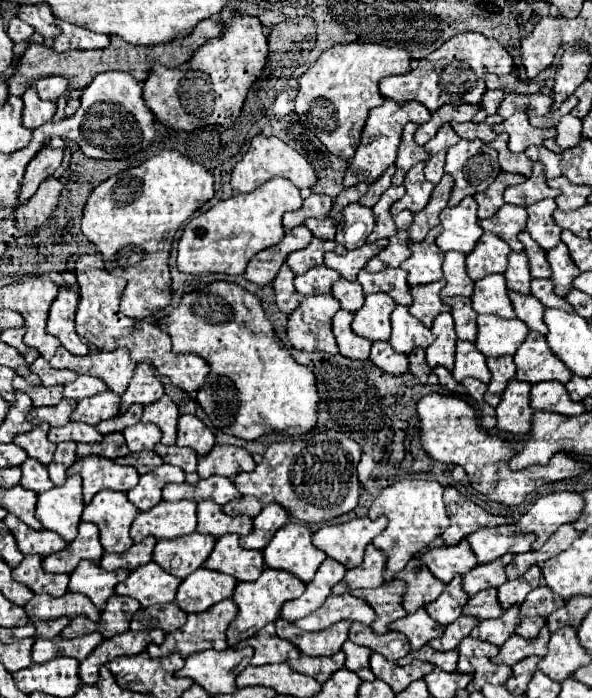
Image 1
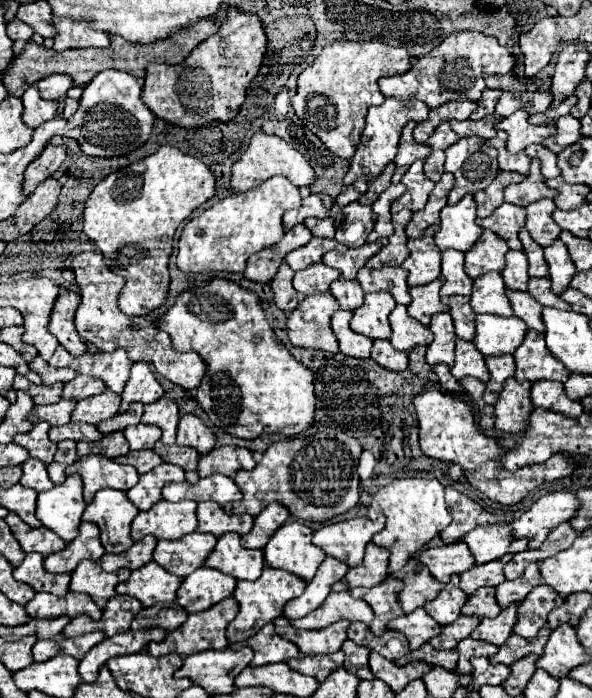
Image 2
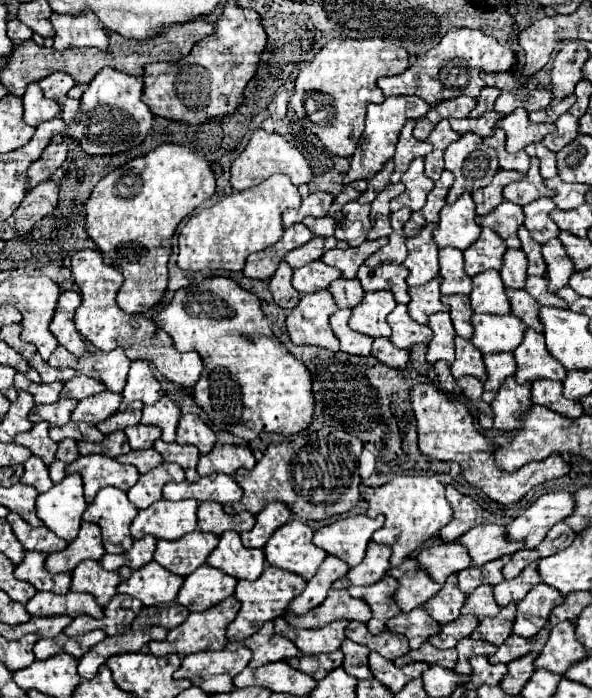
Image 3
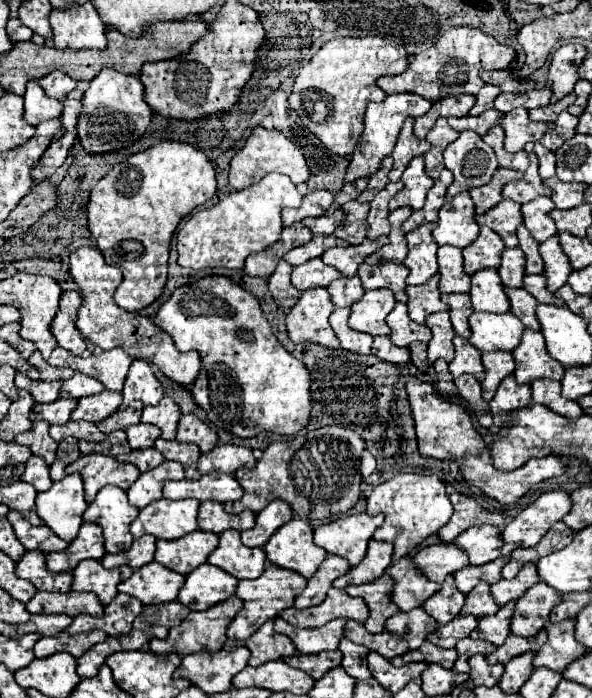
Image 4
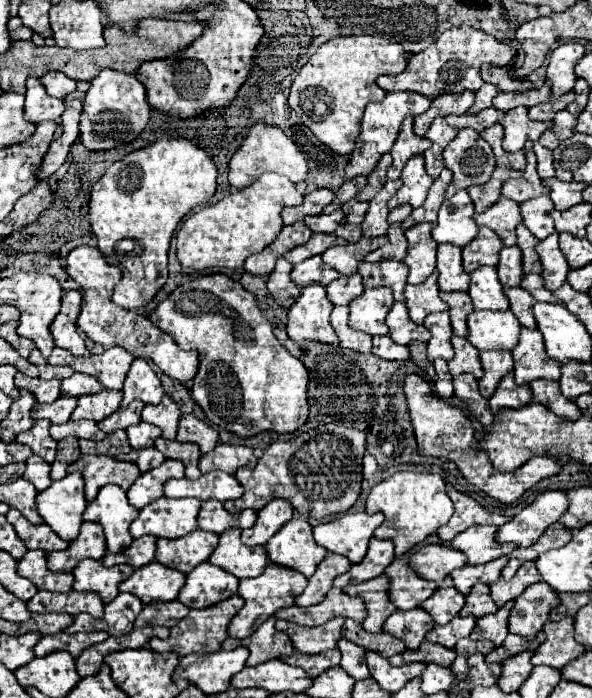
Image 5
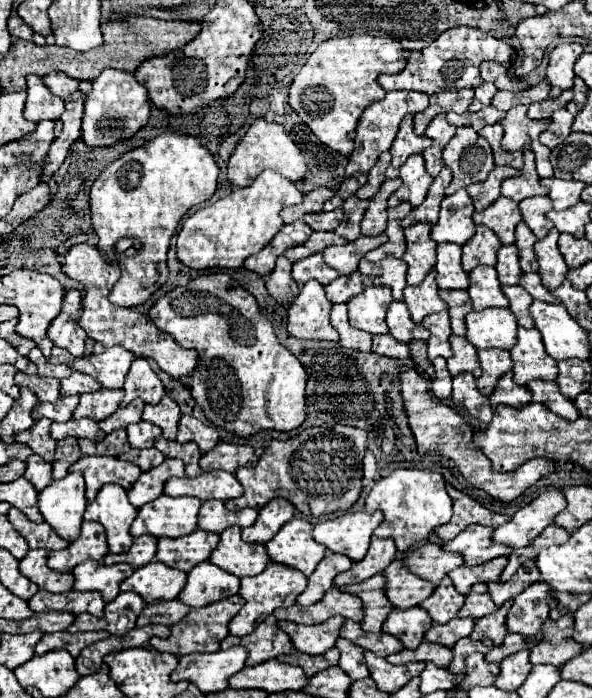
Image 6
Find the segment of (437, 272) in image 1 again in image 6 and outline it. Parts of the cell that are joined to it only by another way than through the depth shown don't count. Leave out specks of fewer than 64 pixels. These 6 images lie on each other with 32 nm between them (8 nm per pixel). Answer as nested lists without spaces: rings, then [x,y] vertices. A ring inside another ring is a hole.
[[[420,222],[406,228],[406,254],[404,262],[408,264],[408,284],[420,284],[426,274],[436,266],[436,242],[430,238],[432,224]]]

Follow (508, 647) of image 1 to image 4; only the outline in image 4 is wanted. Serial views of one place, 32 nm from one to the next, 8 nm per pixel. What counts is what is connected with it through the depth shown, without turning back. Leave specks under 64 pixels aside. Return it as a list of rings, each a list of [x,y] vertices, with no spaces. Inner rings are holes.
[[[510,634],[510,636],[506,638],[506,642],[504,642],[496,652],[492,652],[490,656],[486,656],[486,660],[488,660],[488,664],[498,664],[498,662],[506,664],[508,660],[512,660],[512,658],[524,654],[524,652],[536,650],[538,646],[544,644],[542,640],[546,640],[544,634],[538,634],[538,636],[534,636],[532,640],[530,640],[530,638],[516,636],[516,634]]]

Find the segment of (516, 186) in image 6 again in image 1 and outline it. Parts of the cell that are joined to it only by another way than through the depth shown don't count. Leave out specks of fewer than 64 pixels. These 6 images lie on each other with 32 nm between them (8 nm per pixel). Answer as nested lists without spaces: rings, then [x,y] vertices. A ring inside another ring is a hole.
[[[534,162],[534,172],[532,176],[518,186],[512,186],[504,192],[504,200],[506,204],[516,204],[516,206],[530,206],[536,204],[544,198],[556,198],[560,192],[552,190],[546,184],[546,176],[544,176],[544,166],[540,162]]]

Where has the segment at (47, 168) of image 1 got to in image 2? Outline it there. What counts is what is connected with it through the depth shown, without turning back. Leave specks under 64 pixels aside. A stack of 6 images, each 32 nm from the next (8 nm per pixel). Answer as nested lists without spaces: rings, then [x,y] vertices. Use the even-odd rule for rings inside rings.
[[[46,146],[36,160],[32,160],[26,168],[24,176],[24,196],[30,196],[40,182],[50,178],[60,164],[64,162],[66,146]]]

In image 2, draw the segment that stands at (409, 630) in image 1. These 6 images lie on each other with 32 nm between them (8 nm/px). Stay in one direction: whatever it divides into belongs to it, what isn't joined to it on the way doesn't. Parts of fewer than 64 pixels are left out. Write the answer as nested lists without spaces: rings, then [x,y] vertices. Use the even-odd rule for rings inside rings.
[[[416,608],[412,614],[404,614],[396,620],[392,620],[388,624],[388,630],[402,632],[410,642],[410,650],[418,650],[430,638],[440,636],[442,626],[424,608]]]

